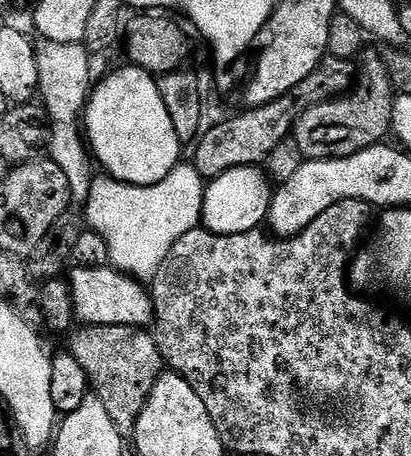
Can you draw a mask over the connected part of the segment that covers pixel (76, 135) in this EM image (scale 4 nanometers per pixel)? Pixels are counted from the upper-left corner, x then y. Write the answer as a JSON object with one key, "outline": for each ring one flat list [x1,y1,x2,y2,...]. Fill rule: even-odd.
{"outline":[[44,40,38,41,35,49,39,64,39,98,49,113,51,127,47,154,55,164,59,164,59,168,63,168,67,184,71,184,72,201,85,204,95,177,95,166,83,137,81,123,95,82,93,66,89,63,91,55,81,44,55,44]]}

